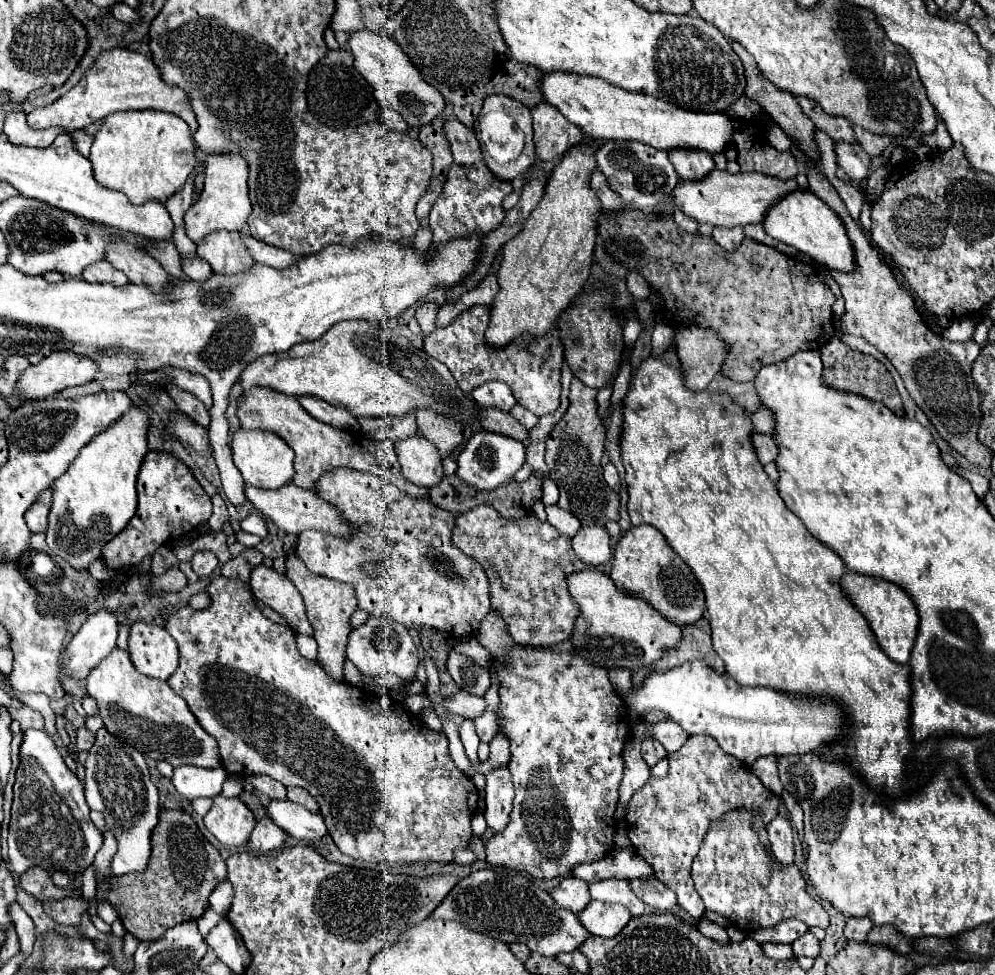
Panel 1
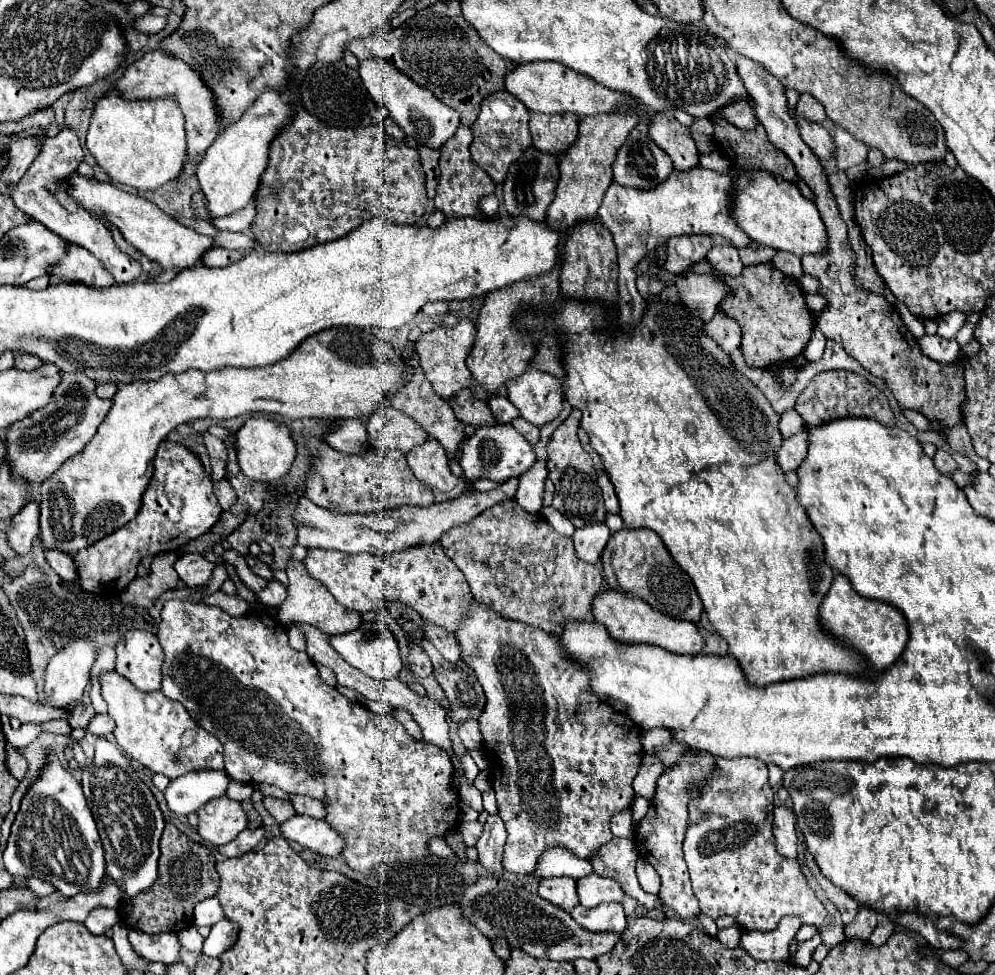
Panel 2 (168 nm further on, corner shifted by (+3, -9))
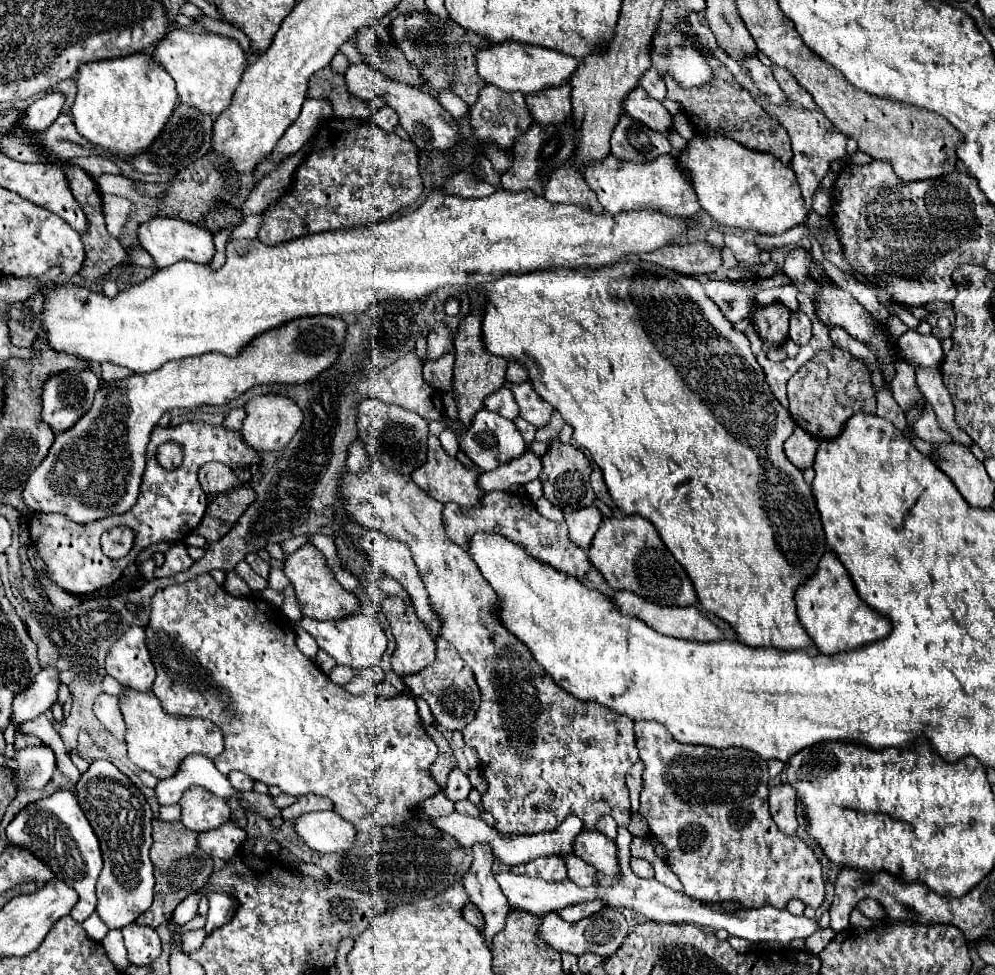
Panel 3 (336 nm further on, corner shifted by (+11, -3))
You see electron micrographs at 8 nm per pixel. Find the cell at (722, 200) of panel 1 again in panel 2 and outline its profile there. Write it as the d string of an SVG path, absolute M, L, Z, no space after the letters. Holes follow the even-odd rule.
M700 164L696 168L690 168L686 172L674 170L662 184L658 184L652 190L636 190L636 188L628 188L628 186L620 186L620 184L612 184L602 200L602 206L598 208L598 216L604 222L604 226L614 234L614 244L616 244L616 252L618 252L618 306L620 306L620 326L624 330L632 328L642 312L644 312L644 298L638 294L636 290L636 264L648 256L652 250L656 250L658 246L664 246L668 242L668 238L672 236L690 236L690 234L720 234L724 238L728 238L736 248L746 248L752 240L740 232L740 228L736 226L736 222L730 216L730 206L732 206L732 190L730 190L732 178L728 174L718 174L714 170L702 168Z

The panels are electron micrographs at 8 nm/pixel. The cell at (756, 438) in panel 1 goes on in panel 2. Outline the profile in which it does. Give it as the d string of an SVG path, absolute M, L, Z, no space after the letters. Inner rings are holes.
M802 430L800 434L794 434L784 440L780 452L778 452L778 462L782 464L786 478L792 486L798 484L798 468L804 462L808 452L808 430Z

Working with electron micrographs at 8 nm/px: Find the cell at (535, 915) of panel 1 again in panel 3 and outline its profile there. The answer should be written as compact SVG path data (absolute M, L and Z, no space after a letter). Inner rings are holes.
M604 908L594 916L582 918L580 922L574 922L574 924L564 922L556 912L548 912L546 916L542 916L542 922L538 926L538 938L544 940L544 944L554 948L556 952L570 952L574 956L580 956L586 952L600 954L602 958L612 956L620 948L626 936L628 936L628 924L618 908Z

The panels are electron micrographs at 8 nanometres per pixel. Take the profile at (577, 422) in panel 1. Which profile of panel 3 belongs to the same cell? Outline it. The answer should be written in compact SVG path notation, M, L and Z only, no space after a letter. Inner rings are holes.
M552 438L550 446L546 450L546 454L542 456L542 472L540 472L540 480L544 486L544 498L550 500L554 506L558 506L564 514L570 514L572 510L580 510L586 506L594 504L594 492L590 486L590 462L584 456L582 450L574 448L572 444L562 444L560 438Z

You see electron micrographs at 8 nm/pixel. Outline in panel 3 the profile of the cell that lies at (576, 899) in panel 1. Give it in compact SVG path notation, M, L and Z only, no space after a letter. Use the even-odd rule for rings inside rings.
M538 858L532 860L528 864L520 864L510 868L514 874L522 874L522 876L540 876L546 882L564 882L568 878L566 874L566 862L562 858Z

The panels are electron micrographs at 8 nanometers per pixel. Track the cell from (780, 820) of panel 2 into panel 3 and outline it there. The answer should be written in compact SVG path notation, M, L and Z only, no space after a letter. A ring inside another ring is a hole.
M776 784L770 788L770 814L782 834L794 834L796 822L796 792L790 784Z

